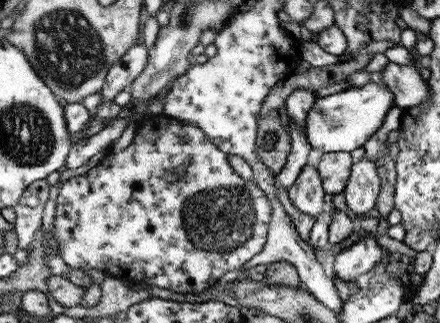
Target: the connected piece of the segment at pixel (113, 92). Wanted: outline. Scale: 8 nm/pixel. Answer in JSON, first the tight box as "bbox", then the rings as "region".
{"bbox":[104,45,150,104],"region":[[[136,45],[129,53],[114,65],[109,74],[104,94],[104,104],[116,102],[116,98],[122,94],[134,81],[146,70],[150,64],[150,48]]]}

